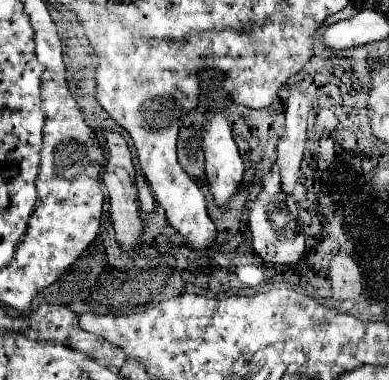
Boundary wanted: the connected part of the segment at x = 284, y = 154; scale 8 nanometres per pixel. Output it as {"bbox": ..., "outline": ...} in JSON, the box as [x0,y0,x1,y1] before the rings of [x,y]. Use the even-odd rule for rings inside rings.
{"bbox":[275,100,311,194],"outline":[[[289,100],[287,112],[285,112],[285,136],[279,138],[277,144],[277,160],[275,166],[281,172],[281,190],[285,194],[291,194],[295,184],[299,182],[299,166],[305,152],[307,142],[307,120],[309,120],[311,106],[307,100],[293,102]]]}

